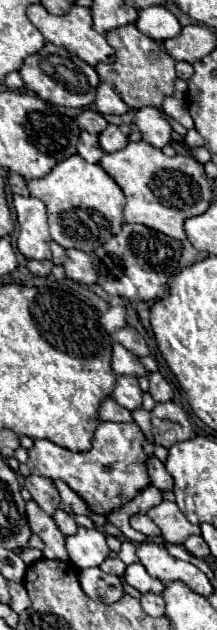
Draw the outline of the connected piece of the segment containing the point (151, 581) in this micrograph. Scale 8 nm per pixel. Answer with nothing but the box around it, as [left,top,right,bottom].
[124,564,164,594]

